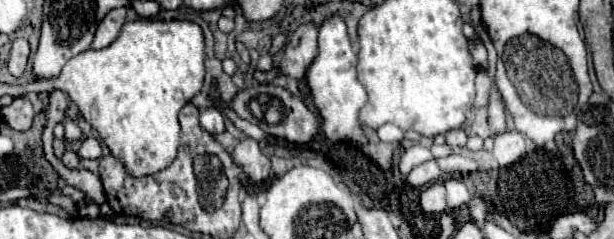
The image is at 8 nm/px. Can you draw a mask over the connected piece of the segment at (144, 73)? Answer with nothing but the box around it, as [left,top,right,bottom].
[50,20,204,178]

